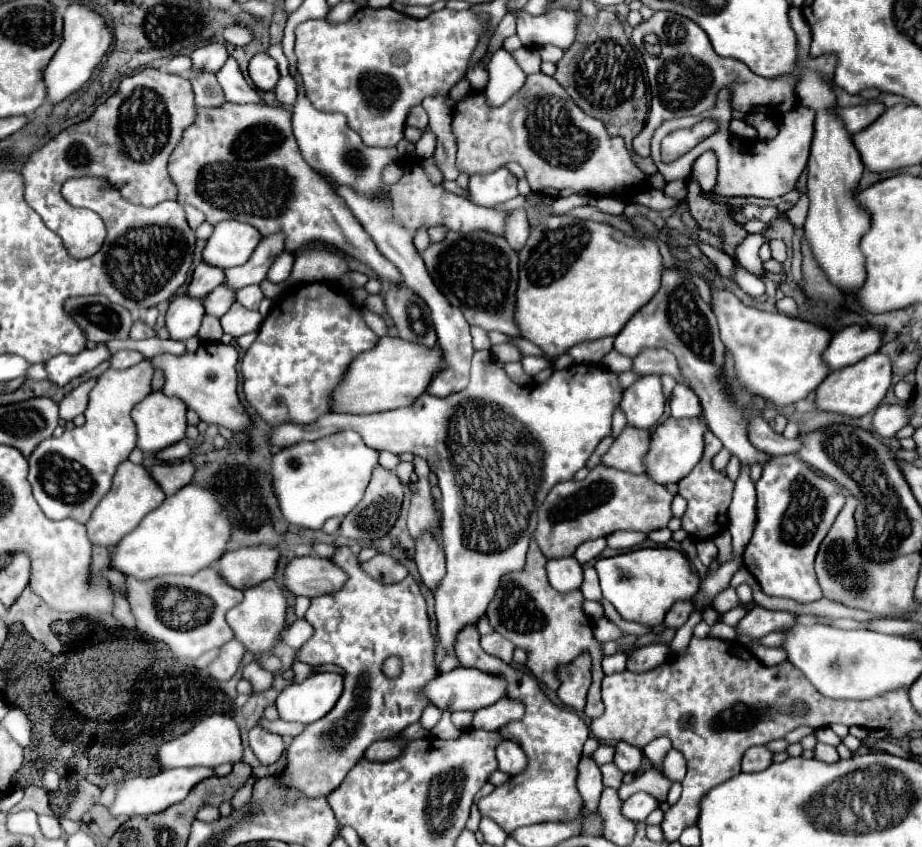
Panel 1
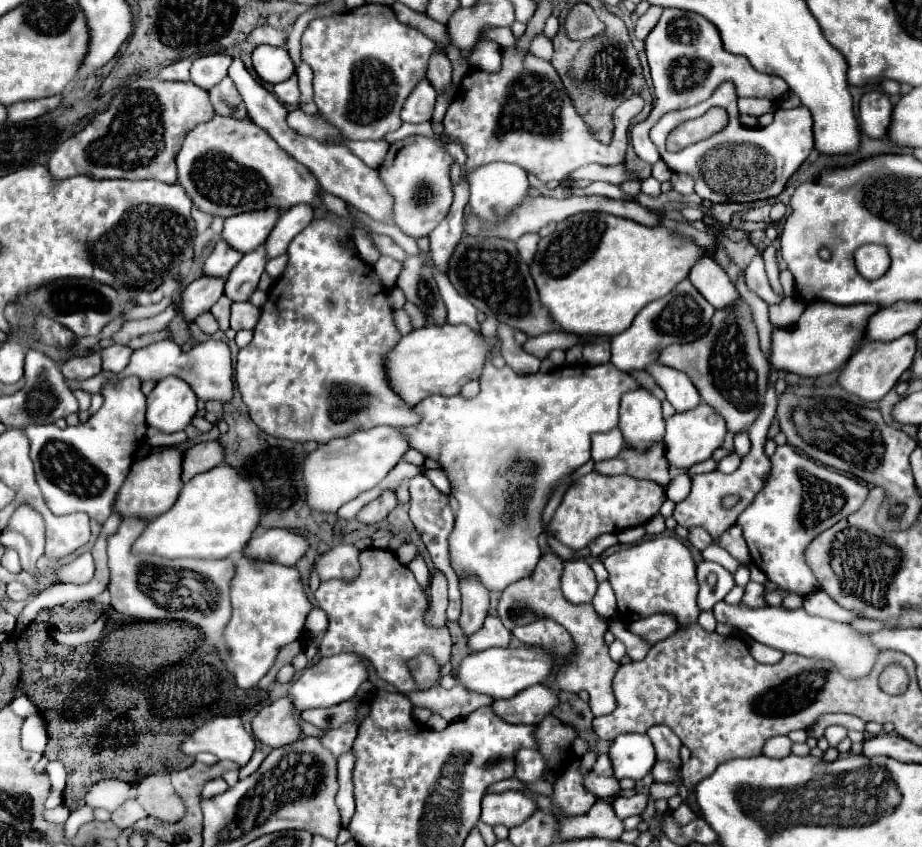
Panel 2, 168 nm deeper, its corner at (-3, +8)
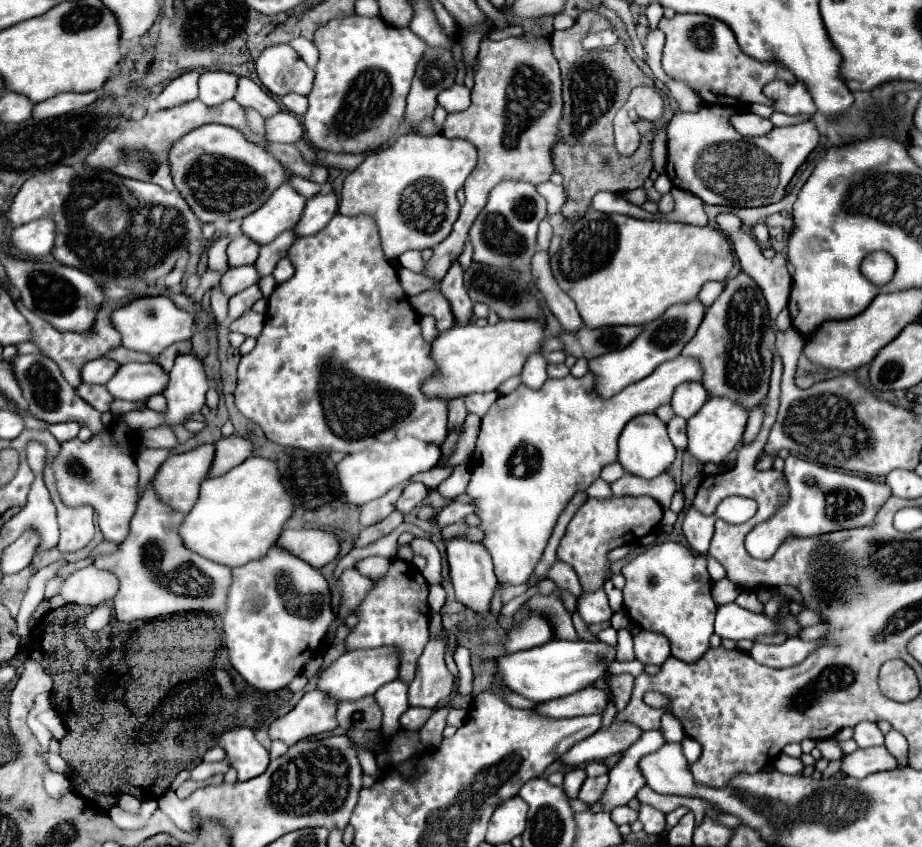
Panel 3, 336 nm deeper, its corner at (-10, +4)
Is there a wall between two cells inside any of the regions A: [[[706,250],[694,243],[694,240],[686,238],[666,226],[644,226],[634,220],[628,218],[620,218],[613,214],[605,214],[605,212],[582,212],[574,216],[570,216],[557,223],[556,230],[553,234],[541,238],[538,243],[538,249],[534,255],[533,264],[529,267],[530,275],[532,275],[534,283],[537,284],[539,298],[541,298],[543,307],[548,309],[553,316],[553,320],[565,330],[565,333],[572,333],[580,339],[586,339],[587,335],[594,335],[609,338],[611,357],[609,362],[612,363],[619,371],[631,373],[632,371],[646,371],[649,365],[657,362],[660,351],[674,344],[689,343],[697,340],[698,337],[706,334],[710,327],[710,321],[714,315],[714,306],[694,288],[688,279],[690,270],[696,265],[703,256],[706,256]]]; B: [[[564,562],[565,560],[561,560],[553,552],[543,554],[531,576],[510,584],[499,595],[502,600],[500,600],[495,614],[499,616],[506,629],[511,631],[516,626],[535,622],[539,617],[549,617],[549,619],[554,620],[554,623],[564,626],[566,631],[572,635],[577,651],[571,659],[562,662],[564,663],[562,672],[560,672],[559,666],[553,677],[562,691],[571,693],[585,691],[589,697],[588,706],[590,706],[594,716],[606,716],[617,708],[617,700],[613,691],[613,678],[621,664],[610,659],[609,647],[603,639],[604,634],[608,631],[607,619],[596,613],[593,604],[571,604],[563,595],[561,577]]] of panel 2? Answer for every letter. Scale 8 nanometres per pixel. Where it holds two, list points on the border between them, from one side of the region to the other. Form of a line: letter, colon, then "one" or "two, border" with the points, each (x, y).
A: two, border (687, 279), (680, 281), (665, 295), (650, 301), (633, 318), (628, 327), (609, 338)
B: one

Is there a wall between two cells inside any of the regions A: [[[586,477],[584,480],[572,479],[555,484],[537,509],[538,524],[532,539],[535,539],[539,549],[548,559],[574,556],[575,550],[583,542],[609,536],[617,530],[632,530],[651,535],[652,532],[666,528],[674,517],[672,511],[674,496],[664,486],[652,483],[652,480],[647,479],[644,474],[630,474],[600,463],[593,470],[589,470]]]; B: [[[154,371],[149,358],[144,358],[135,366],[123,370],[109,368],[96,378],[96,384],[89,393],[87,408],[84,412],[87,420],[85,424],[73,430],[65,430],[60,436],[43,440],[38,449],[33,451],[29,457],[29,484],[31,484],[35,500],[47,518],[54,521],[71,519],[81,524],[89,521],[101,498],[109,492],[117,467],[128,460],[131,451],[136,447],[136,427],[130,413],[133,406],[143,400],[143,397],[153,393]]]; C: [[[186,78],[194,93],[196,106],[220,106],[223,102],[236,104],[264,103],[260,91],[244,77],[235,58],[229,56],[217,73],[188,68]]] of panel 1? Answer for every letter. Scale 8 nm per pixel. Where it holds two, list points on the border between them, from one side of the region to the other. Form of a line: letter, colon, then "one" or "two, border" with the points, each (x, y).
A: one
B: one
C: two, border (216, 73), (217, 83), (226, 100)

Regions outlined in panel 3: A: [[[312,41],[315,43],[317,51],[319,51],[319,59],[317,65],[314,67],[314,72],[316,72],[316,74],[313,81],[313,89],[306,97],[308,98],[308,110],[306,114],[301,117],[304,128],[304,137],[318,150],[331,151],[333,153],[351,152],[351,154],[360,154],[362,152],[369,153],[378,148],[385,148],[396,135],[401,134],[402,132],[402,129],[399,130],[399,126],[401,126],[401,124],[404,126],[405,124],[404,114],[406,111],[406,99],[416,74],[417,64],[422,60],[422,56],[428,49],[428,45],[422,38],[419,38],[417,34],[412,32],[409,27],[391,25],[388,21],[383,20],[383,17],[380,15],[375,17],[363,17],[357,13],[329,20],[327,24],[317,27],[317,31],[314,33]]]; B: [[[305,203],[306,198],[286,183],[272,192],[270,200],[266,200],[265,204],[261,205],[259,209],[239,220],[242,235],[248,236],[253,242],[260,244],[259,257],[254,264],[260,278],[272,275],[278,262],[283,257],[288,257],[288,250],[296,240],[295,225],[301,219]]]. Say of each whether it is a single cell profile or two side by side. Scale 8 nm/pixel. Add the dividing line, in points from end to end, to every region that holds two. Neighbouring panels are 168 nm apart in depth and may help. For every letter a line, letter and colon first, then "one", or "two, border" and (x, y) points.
A: one
B: two, border (293, 229), (286, 229), (269, 243), (260, 245)

